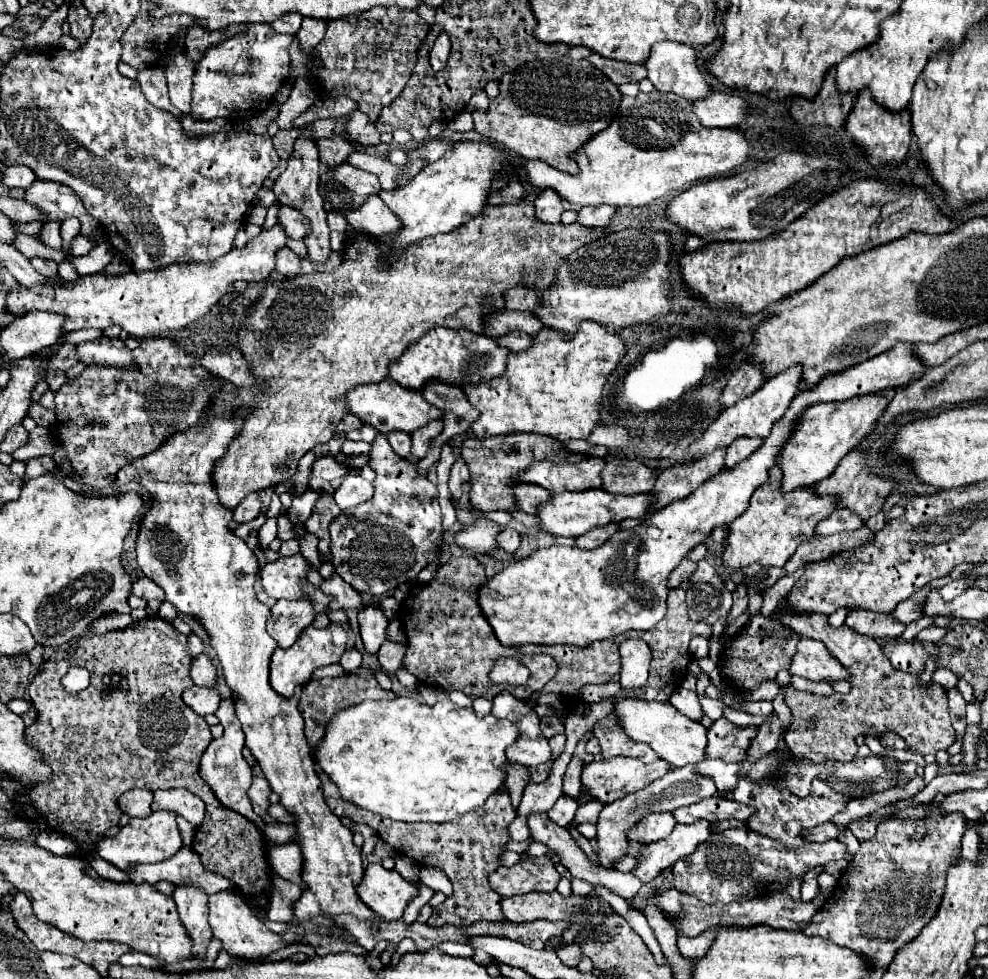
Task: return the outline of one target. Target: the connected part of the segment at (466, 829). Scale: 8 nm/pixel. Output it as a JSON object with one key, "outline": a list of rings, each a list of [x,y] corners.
{"outline":[[[317,770],[317,774],[323,782],[325,802],[335,816],[351,818],[353,822],[363,822],[371,826],[379,834],[379,838],[385,840],[399,856],[407,856],[409,860],[419,862],[421,866],[437,866],[449,876],[449,880],[453,882],[453,894],[433,910],[431,920],[427,920],[429,926],[445,926],[445,924],[471,926],[475,922],[507,922],[507,918],[501,912],[501,896],[487,884],[487,874],[501,866],[499,858],[507,844],[507,826],[515,818],[515,810],[505,792],[495,792],[487,798],[487,802],[493,802],[493,812],[489,810],[491,804],[485,804],[479,812],[469,812],[463,818],[445,824],[429,824],[429,822],[407,824],[407,822],[383,820],[373,812],[357,810],[353,804],[341,800],[339,790],[325,772]]]}

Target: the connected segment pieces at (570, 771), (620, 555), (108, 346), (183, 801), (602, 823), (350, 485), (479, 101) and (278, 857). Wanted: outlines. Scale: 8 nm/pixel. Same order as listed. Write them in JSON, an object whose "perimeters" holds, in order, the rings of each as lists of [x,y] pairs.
{"perimeters":[[[[573,756],[571,762],[567,764],[567,770],[565,770],[565,776],[563,776],[563,794],[565,796],[575,798],[579,794],[579,790],[581,790],[581,784],[579,784],[581,770],[583,770],[583,760]]],[[[895,344],[883,356],[875,356],[875,360],[867,360],[867,364],[857,364],[855,368],[849,368],[847,372],[841,372],[839,376],[827,376],[819,388],[813,388],[811,392],[801,390],[793,402],[791,408],[785,412],[785,418],[775,424],[771,434],[765,438],[763,446],[747,460],[747,464],[739,464],[739,468],[731,468],[731,472],[719,472],[707,484],[701,484],[691,496],[683,500],[675,500],[679,504],[669,504],[667,508],[653,512],[641,526],[633,530],[619,530],[607,544],[595,550],[579,550],[579,548],[567,548],[567,546],[551,546],[533,552],[531,556],[517,560],[509,564],[505,570],[489,578],[485,584],[479,586],[479,608],[485,618],[489,618],[489,626],[493,628],[497,640],[503,646],[523,646],[523,644],[575,644],[575,646],[589,646],[595,640],[607,640],[611,636],[617,636],[627,630],[651,630],[659,620],[665,616],[665,600],[667,600],[667,576],[677,568],[677,564],[689,554],[693,546],[697,546],[701,540],[709,538],[711,530],[721,524],[729,524],[737,516],[741,516],[747,510],[751,492],[767,480],[767,470],[775,464],[775,454],[779,454],[779,444],[787,440],[787,432],[791,432],[791,424],[795,424],[795,416],[807,406],[817,402],[835,402],[837,398],[855,398],[863,394],[875,394],[883,392],[887,388],[903,388],[907,382],[919,378],[925,372],[923,364],[911,356],[909,344]]],[[[97,338],[91,342],[81,342],[77,344],[81,362],[85,364],[111,364],[111,366],[119,366],[119,368],[131,368],[133,360],[131,360],[131,350],[123,344],[123,340],[119,338]]],[[[173,788],[173,790],[159,790],[155,792],[151,810],[169,810],[175,812],[179,816],[183,816],[185,820],[189,820],[191,824],[199,826],[203,822],[205,816],[205,804],[203,800],[195,798],[191,792],[183,790],[183,788]]],[[[675,768],[675,770],[667,772],[663,778],[655,780],[655,784],[649,784],[647,788],[643,788],[643,790],[631,794],[631,796],[625,796],[623,800],[617,800],[615,804],[607,804],[601,810],[599,822],[597,822],[597,842],[599,842],[597,856],[599,856],[601,864],[611,868],[613,860],[619,860],[621,856],[625,856],[625,850],[629,846],[627,832],[647,812],[673,812],[675,808],[695,804],[695,802],[709,798],[713,794],[715,794],[715,786],[711,784],[711,780],[703,780],[703,776],[695,776],[691,772],[691,768]]],[[[345,476],[341,486],[333,492],[333,498],[337,502],[337,506],[345,512],[349,508],[355,508],[359,504],[363,504],[365,500],[371,498],[373,492],[373,484],[363,480],[361,476]]],[[[481,91],[472,96],[466,106],[466,110],[472,112],[473,110],[482,109],[487,110],[490,99],[485,91]]],[[[285,844],[285,846],[273,846],[269,852],[269,862],[273,866],[273,872],[289,882],[295,882],[302,889],[305,884],[301,879],[303,868],[303,856],[301,848],[297,844]]]]}

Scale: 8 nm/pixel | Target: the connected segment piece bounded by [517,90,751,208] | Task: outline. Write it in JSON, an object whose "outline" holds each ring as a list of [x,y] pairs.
{"outline":[[[653,90],[651,94],[639,92],[637,98],[623,96],[617,118],[609,124],[609,128],[597,132],[591,136],[583,148],[571,154],[571,158],[577,162],[579,172],[567,174],[557,172],[555,168],[549,168],[549,164],[543,164],[541,160],[523,160],[525,174],[517,174],[521,178],[527,178],[527,182],[537,190],[555,190],[563,200],[573,204],[575,208],[583,206],[647,206],[655,198],[661,198],[669,192],[681,190],[685,186],[691,186],[701,180],[713,180],[735,166],[741,166],[747,160],[749,154],[749,142],[745,136],[735,128],[703,128],[691,112],[691,104],[679,96],[673,94],[661,94]]]}

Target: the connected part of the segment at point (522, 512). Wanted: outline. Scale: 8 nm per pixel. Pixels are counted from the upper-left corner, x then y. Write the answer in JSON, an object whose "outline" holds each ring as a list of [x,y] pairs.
{"outline":[[[519,484],[519,488],[515,488],[515,510],[509,514],[527,528],[535,530],[535,508],[539,500],[547,500],[547,496],[551,496],[551,492],[539,488],[537,484]]]}

